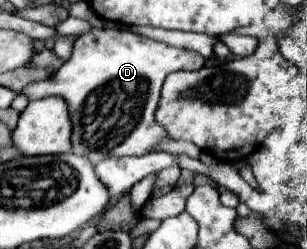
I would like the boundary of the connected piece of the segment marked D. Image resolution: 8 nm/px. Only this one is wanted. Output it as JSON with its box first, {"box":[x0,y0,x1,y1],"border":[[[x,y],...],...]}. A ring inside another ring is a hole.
{"box":[20,28,204,164],"border":[[[102,28],[102,30],[90,30],[88,34],[82,34],[74,42],[72,58],[68,62],[64,62],[56,74],[52,74],[48,80],[32,82],[32,84],[24,86],[20,94],[24,94],[30,100],[40,100],[40,98],[48,98],[48,96],[62,98],[68,104],[70,120],[74,124],[72,152],[78,156],[88,156],[92,164],[98,164],[100,160],[104,160],[108,156],[148,154],[162,140],[166,140],[168,138],[166,130],[154,118],[164,78],[178,70],[200,70],[202,66],[204,66],[204,58],[194,50],[170,46],[166,42],[144,38],[144,36],[138,36],[132,32]]]}

